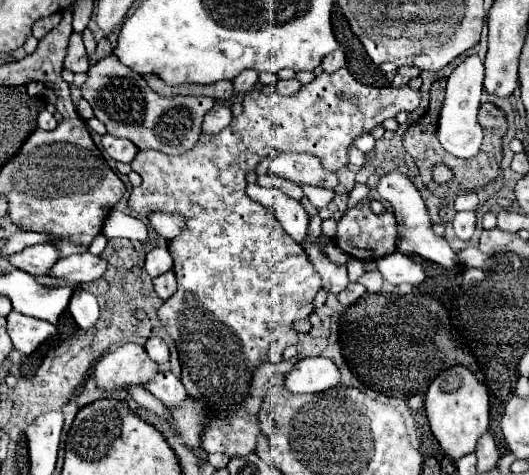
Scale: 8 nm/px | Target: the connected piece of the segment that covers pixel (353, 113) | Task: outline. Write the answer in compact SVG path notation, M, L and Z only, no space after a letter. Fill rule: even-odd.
M338 69L334 73L320 73L312 83L308 85L302 85L300 91L292 97L282 97L278 93L266 93L266 91L250 91L246 97L244 97L244 111L242 115L234 117L232 123L216 133L216 135L208 135L208 133L202 133L196 147L192 147L190 151L186 151L184 155L164 155L160 151L152 151L152 149L144 149L144 151L138 151L136 159L132 161L132 169L136 173L140 173L142 177L142 185L140 187L134 187L132 193L130 193L130 199L128 199L128 207L137 214L148 215L152 211L168 211L168 213L180 213L186 217L186 229L174 237L170 243L168 243L168 251L174 259L174 273L176 273L176 279L178 279L178 289L176 293L166 299L162 303L162 307L158 309L158 319L162 321L164 329L170 333L170 337L174 339L176 347L178 347L178 353L180 353L180 363L182 363L182 383L186 387L186 393L188 397L192 399L200 399L206 403L208 407L208 419L206 419L206 427L204 427L204 433L202 433L202 449L206 453L224 453L228 457L244 457L244 455L250 455L256 451L256 445L258 445L258 437L262 433L262 425L260 425L260 417L258 415L252 415L244 409L244 403L250 395L250 387L252 387L252 377L254 377L254 371L264 365L264 363L280 363L282 361L282 351L286 345L294 345L298 341L298 333L292 331L292 323L298 321L298 319L306 319L314 305L314 297L318 293L318 289L322 287L320 283L320 275L316 275L316 269L312 267L312 263L308 263L308 257L304 253L304 249L300 247L300 243L296 243L292 237L288 237L284 233L284 229L280 227L280 223L276 223L276 217L272 215L272 211L268 211L266 207L262 207L260 203L254 203L248 195L246 195L246 173L256 169L256 165L272 151L276 149L278 153L282 151L308 151L308 153L314 153L318 157L322 157L322 163L328 171L338 171L340 167L348 165L348 159L346 159L346 151L348 147L352 145L352 141L362 135L362 133L370 133L374 127L378 127L384 119L388 117L396 117L402 109L406 113L412 113L414 109L418 109L420 105L420 91L414 91L410 89L408 85L404 87L382 87L382 89L376 89L376 87L368 87L368 85L362 85L358 83L350 73L348 69Z

